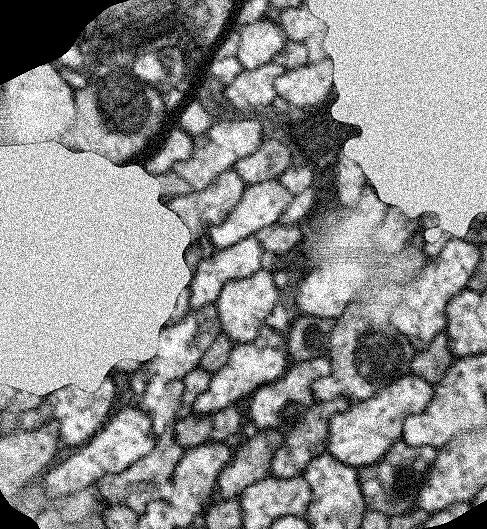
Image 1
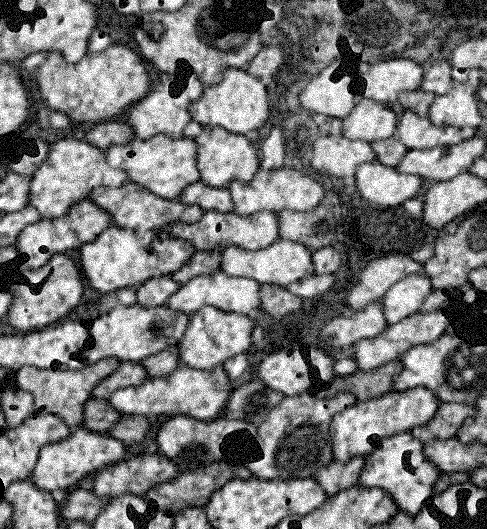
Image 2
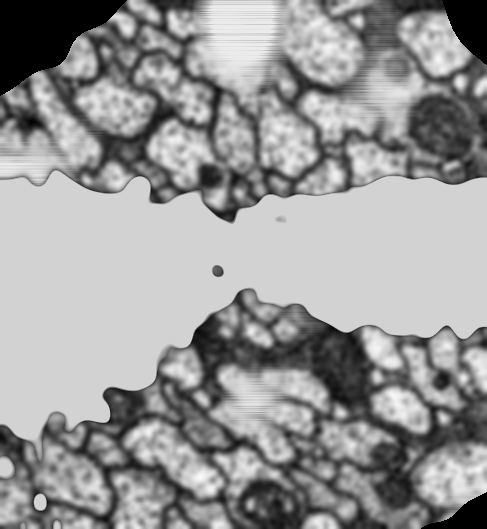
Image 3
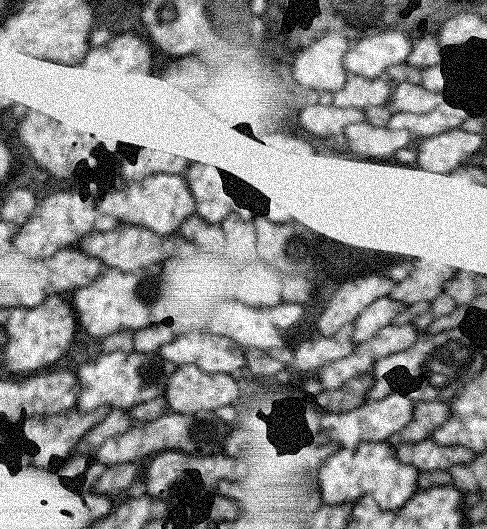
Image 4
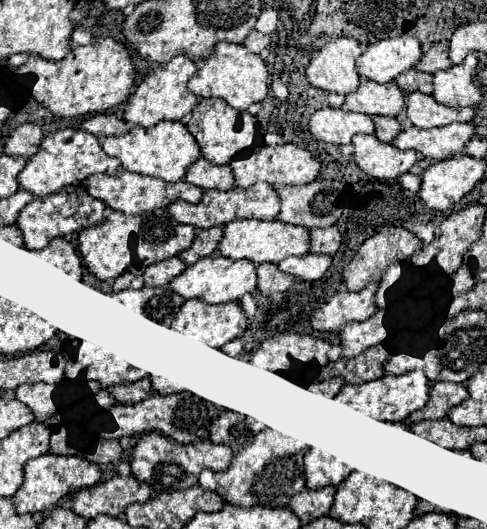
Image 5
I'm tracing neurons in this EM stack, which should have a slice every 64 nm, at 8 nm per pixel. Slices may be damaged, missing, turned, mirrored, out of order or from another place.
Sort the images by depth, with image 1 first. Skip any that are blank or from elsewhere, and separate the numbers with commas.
1, 2, 3, 4, 5

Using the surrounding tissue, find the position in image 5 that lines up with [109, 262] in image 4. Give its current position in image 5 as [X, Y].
[118, 204]

